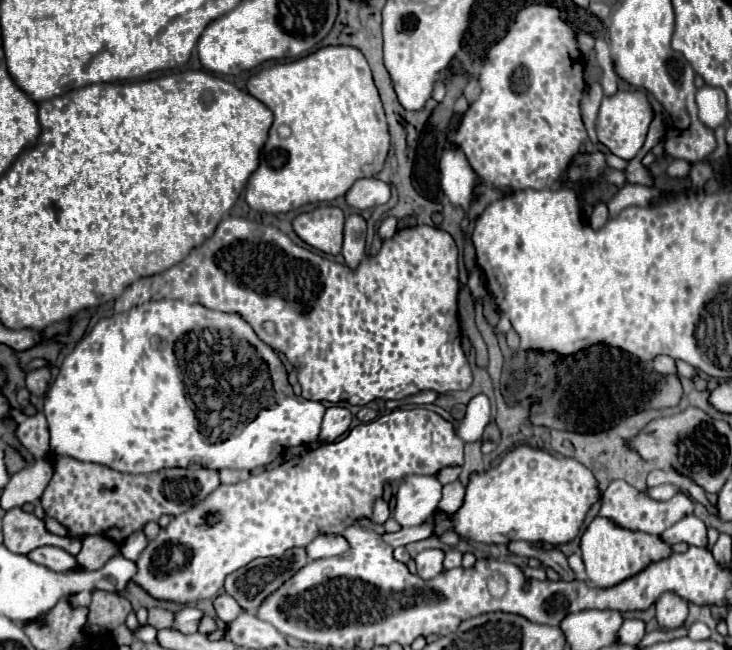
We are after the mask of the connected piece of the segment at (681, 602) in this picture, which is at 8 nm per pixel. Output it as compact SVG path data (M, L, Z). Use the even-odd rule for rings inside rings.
M666 592L656 602L656 620L664 628L678 628L688 616L688 602L674 592Z

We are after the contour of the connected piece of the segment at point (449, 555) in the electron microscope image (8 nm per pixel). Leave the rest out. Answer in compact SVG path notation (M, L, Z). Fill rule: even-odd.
M456 548L446 550L446 558L444 558L444 568L446 570L460 566L460 562L462 562L462 552L460 550L456 550Z

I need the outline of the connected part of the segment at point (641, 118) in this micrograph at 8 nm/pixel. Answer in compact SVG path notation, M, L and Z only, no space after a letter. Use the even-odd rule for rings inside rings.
M616 92L614 98L604 98L600 104L600 114L596 124L598 140L606 144L612 154L624 160L632 160L644 144L650 120L652 120L652 108L648 104L646 92Z

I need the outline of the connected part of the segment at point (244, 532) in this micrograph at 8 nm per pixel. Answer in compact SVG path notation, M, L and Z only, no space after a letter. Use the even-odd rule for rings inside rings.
M426 408L394 410L370 424L360 424L340 440L320 444L302 458L252 474L238 484L220 484L206 500L188 512L174 516L172 522L160 530L156 540L148 542L134 562L138 566L134 584L156 600L170 600L180 606L212 598L224 586L224 578L246 566L250 560L258 556L282 556L288 548L308 546L318 534L342 534L360 518L370 518L372 504L382 496L384 482L396 482L406 474L432 476L444 466L462 464L462 448L464 442L456 436L454 426Z

